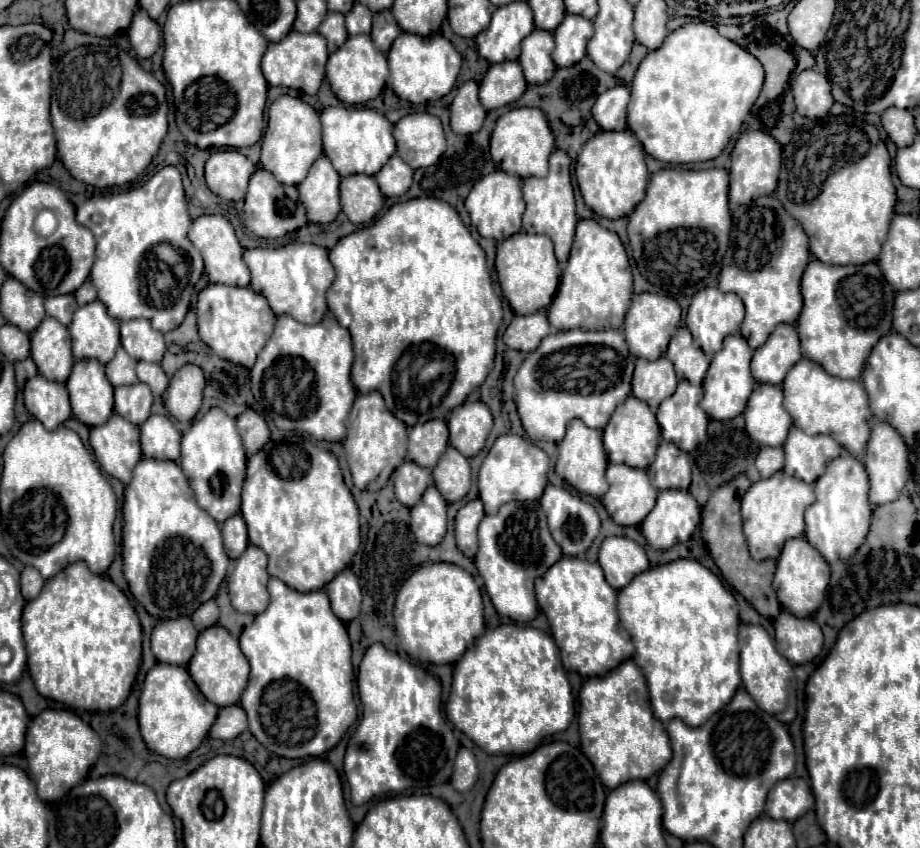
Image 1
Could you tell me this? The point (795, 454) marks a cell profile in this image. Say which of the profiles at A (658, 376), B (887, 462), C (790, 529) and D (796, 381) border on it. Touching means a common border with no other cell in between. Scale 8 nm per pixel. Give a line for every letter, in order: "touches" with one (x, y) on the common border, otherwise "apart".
A: apart
B: apart
C: touches (797, 478)
D: touches (820, 434)

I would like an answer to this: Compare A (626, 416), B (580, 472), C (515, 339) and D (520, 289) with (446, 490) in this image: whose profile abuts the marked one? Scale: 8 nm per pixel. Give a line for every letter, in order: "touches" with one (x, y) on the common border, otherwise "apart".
A: apart
B: apart
C: apart
D: apart

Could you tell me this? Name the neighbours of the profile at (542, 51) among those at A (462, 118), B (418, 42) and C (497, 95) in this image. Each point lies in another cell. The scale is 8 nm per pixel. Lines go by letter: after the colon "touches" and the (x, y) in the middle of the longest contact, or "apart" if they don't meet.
A: apart
B: apart
C: touches (522, 72)

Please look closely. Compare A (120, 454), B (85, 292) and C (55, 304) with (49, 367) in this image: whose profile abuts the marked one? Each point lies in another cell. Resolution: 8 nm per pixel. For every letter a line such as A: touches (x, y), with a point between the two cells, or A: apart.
A: apart
B: apart
C: touches (58, 320)

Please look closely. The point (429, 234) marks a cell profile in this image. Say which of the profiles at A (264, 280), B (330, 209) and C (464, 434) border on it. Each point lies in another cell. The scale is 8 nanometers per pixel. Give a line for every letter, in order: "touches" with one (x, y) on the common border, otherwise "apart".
A: touches (332, 281)
B: apart
C: touches (456, 407)

